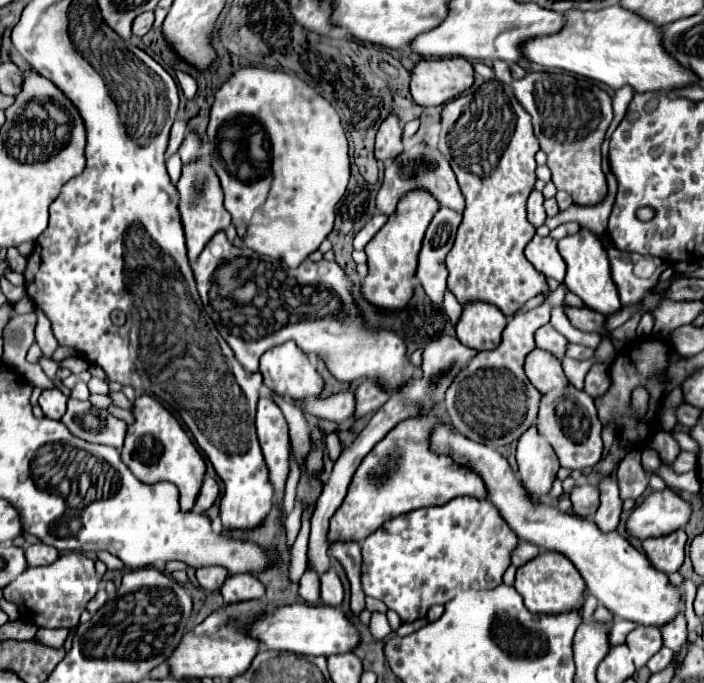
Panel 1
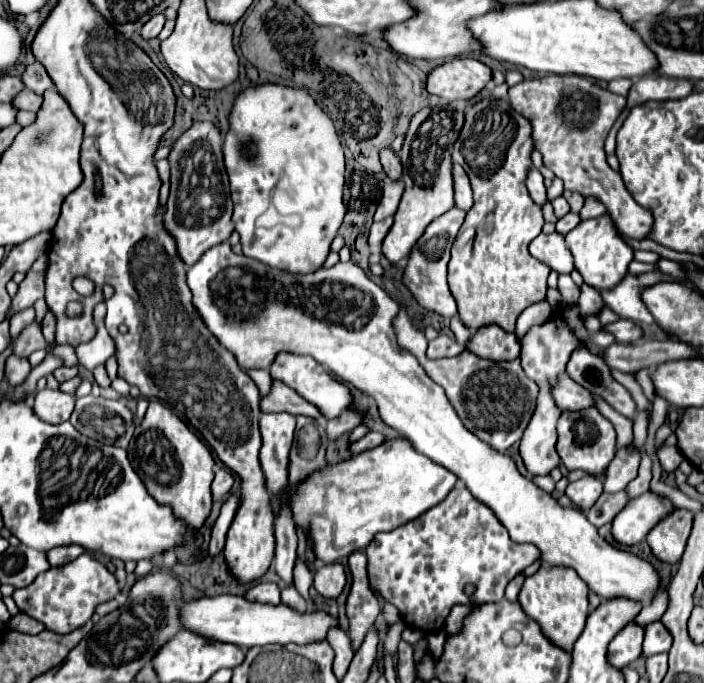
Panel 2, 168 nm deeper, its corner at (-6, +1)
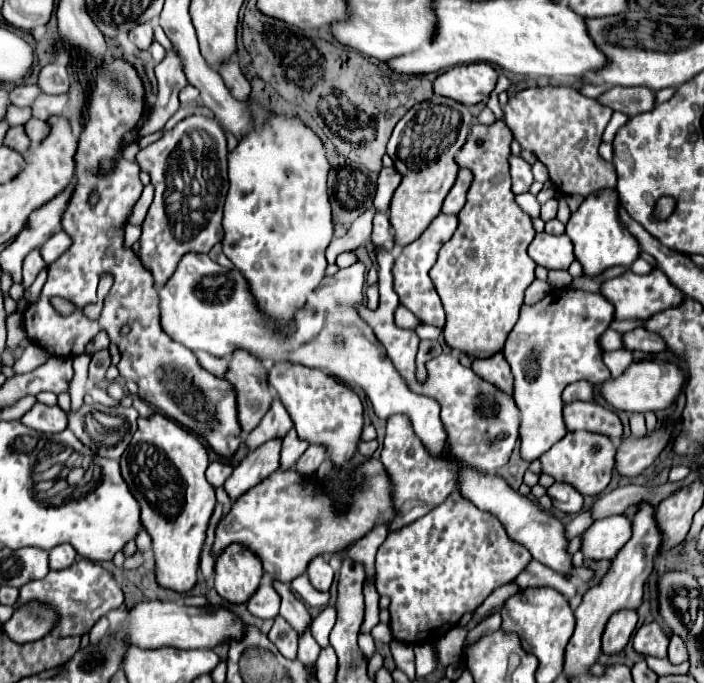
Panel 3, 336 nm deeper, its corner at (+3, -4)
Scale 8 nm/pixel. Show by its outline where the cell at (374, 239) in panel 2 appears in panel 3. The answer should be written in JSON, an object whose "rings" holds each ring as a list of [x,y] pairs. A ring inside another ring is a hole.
{"rings":[[[375,213],[371,239],[377,247],[389,247],[393,243],[393,229],[389,223],[389,213]]]}

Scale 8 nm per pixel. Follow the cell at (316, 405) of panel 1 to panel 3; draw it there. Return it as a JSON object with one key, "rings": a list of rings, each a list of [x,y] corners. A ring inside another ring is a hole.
{"rings":[[[235,351],[223,379],[227,379],[235,389],[237,419],[241,431],[247,435],[259,425],[259,419],[263,419],[273,399],[267,383],[267,369],[251,353]]]}

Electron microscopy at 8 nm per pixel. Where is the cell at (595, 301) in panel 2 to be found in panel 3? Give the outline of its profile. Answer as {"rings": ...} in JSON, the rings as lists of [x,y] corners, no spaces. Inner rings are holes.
{"rings":[[[571,287],[549,291],[539,303],[521,307],[519,321],[505,341],[503,355],[507,363],[511,365],[511,371],[515,377],[513,399],[521,413],[519,435],[521,435],[521,457],[523,459],[527,461],[539,459],[545,451],[549,451],[549,447],[553,447],[559,439],[565,437],[567,427],[563,421],[561,393],[567,385],[575,381],[583,381],[583,379],[593,385],[599,385],[611,377],[609,369],[603,363],[603,349],[599,345],[599,337],[605,333],[605,329],[611,325],[613,319],[615,319],[613,305],[601,293],[589,293],[589,291],[579,291]]]}

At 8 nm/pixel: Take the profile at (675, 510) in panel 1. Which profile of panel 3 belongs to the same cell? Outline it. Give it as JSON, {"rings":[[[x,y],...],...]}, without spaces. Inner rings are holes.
{"rings":[[[611,515],[607,519],[595,521],[581,535],[581,553],[589,561],[613,559],[619,549],[631,537],[631,519],[623,515]]]}

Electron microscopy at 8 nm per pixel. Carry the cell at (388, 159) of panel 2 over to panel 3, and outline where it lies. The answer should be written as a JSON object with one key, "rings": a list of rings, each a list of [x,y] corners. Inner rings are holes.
{"rings":[[[391,167],[391,169],[381,169],[379,179],[377,179],[377,193],[373,199],[373,205],[377,211],[387,211],[391,197],[395,193],[395,189],[399,187],[401,175]]]}

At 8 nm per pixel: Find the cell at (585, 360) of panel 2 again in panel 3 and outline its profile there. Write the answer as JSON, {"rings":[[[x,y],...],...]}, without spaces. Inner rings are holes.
{"rings":[[[579,381],[567,387],[563,391],[563,403],[571,403],[571,401],[593,401],[593,385],[587,381]]]}

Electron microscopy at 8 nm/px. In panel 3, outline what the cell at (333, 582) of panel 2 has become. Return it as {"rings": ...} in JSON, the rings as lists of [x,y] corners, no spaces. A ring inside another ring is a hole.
{"rings":[[[321,555],[315,557],[315,559],[309,563],[307,575],[309,575],[311,585],[313,585],[315,589],[319,589],[319,591],[329,591],[329,587],[331,587],[331,583],[333,583],[333,569],[331,569],[331,565],[329,565]]]}

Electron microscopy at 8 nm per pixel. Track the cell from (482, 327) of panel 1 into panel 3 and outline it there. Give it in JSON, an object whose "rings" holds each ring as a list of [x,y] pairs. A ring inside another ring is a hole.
{"rings":[[[497,353],[489,359],[475,359],[473,371],[481,379],[493,383],[499,391],[503,391],[507,395],[513,395],[513,375],[511,375],[509,363],[503,359],[503,353]]]}

